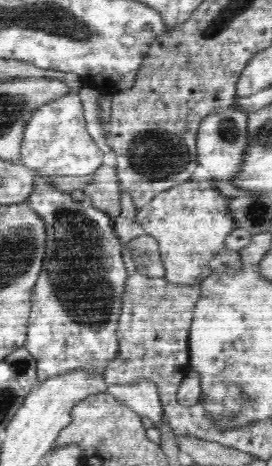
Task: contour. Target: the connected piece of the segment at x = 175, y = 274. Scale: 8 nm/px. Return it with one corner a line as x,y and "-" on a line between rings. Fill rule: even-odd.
189,180
156,194
152,202
137,214
145,235
158,241
165,276
170,283
179,285
197,285
204,278
208,260
225,250
225,238
236,227
229,210
230,199
221,193
209,181

